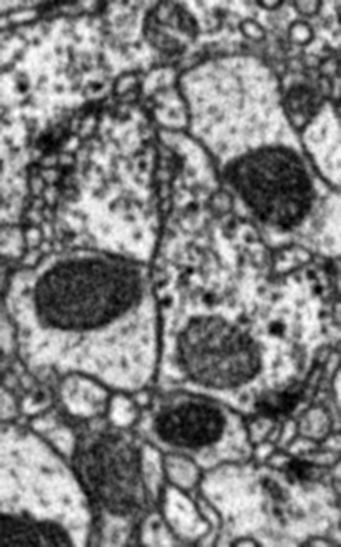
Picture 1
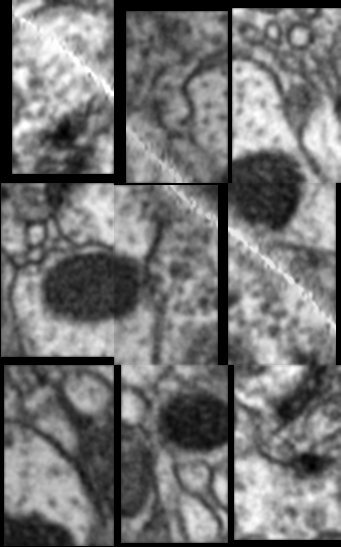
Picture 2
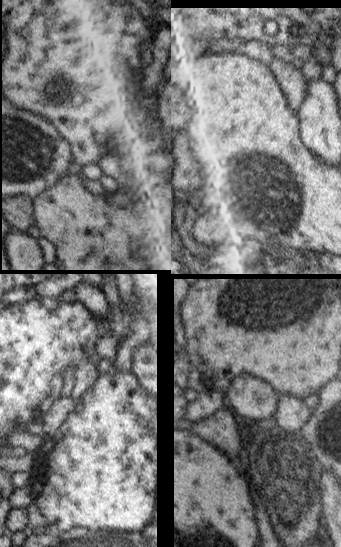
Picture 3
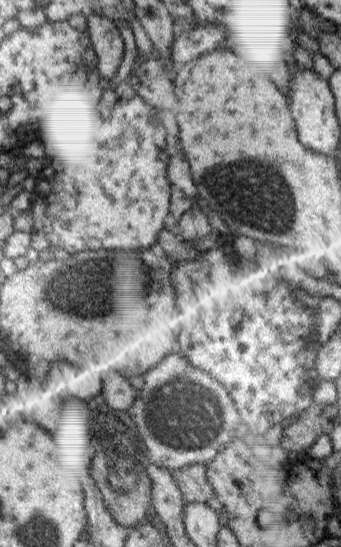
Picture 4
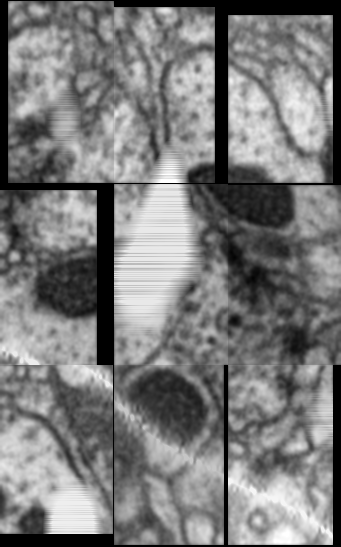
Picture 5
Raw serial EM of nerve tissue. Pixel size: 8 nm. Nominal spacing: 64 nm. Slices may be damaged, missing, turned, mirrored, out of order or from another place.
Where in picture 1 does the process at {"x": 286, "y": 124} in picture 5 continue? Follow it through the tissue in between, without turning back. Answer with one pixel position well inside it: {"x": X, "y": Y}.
{"x": 333, "y": 152}

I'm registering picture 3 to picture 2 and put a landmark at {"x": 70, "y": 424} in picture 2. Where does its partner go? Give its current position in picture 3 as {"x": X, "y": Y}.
{"x": 238, "y": 433}

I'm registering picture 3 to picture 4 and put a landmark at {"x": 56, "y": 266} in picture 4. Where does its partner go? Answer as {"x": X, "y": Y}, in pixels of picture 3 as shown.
{"x": 50, "y": 543}

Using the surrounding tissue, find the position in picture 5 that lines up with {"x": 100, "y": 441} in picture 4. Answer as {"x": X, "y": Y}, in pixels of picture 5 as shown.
{"x": 99, "y": 434}

